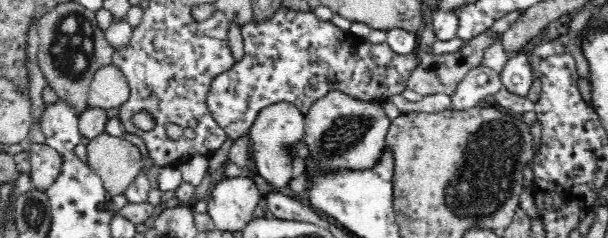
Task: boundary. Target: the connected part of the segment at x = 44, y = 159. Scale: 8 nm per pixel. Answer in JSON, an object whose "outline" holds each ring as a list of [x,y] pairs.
{"outline":[[[32,144],[27,153],[30,158],[30,182],[33,189],[49,189],[60,175],[62,158],[46,144]]]}

